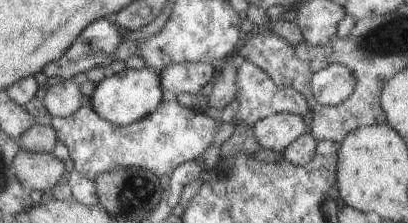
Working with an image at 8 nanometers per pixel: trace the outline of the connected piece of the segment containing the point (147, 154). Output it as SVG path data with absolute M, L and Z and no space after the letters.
M166 96L151 114L125 126L114 125L103 120L87 102L71 116L53 117L51 126L56 130L59 142L68 148L72 161L74 161L73 169L88 179L94 180L102 172L111 172L117 167L130 166L150 170L156 177L169 176L180 164L197 159L210 146L214 134L221 125L220 120L212 119L206 114L203 115L202 109L184 107L178 104L174 97Z

